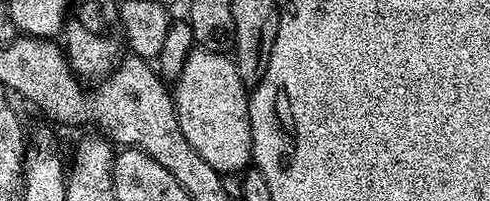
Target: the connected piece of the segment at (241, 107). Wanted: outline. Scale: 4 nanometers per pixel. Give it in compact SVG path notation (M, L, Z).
M193 48L186 57L182 72L177 77L171 93L179 128L183 136L187 136L187 144L191 144L191 148L195 148L195 152L199 152L199 156L207 160L207 164L211 164L211 168L215 168L218 174L241 174L253 160L253 137L249 119L251 94L243 80L239 80L237 63L232 57L228 53L216 54L210 50Z

